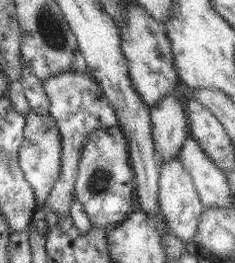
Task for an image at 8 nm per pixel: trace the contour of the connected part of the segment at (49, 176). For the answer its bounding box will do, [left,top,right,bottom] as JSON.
[18,110,61,209]

